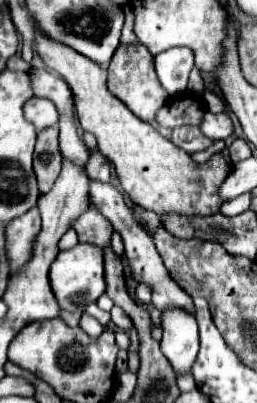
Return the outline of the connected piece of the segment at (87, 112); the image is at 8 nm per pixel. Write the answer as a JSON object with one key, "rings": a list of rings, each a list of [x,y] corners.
{"rings":[[[36,29],[36,39],[34,39],[34,45],[36,45],[36,51],[40,55],[40,59],[46,63],[48,69],[56,71],[70,87],[72,95],[74,95],[74,103],[76,103],[76,113],[78,113],[78,121],[80,121],[80,127],[84,131],[90,131],[96,141],[98,141],[98,147],[102,151],[104,157],[108,157],[118,173],[118,179],[120,179],[120,185],[122,189],[128,193],[130,201],[136,201],[140,207],[144,209],[150,209],[158,215],[168,215],[168,213],[176,213],[176,215],[214,215],[220,211],[224,199],[218,195],[218,189],[220,185],[224,183],[224,179],[230,175],[230,165],[228,161],[224,159],[222,153],[216,153],[212,155],[206,163],[198,165],[192,161],[192,157],[188,153],[184,153],[180,147],[176,147],[170,139],[162,137],[158,133],[158,129],[146,121],[140,121],[124,103],[120,103],[106,87],[106,69],[96,65],[94,61],[86,59],[84,55],[76,53],[74,49],[68,49],[68,45],[60,45],[58,41],[48,41],[48,37],[44,37],[44,33],[40,33],[40,29]]]}

